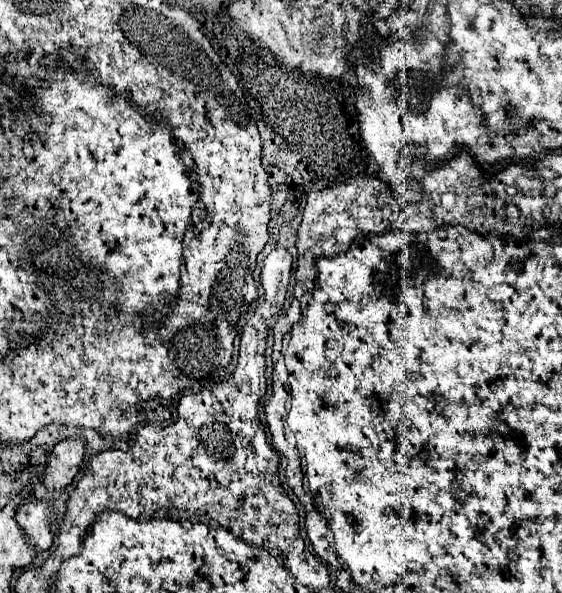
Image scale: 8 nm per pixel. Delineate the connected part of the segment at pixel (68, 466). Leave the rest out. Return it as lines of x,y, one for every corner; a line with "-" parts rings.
64,439
48,455
44,483
50,489
64,489
72,483
84,465
86,443
82,439

